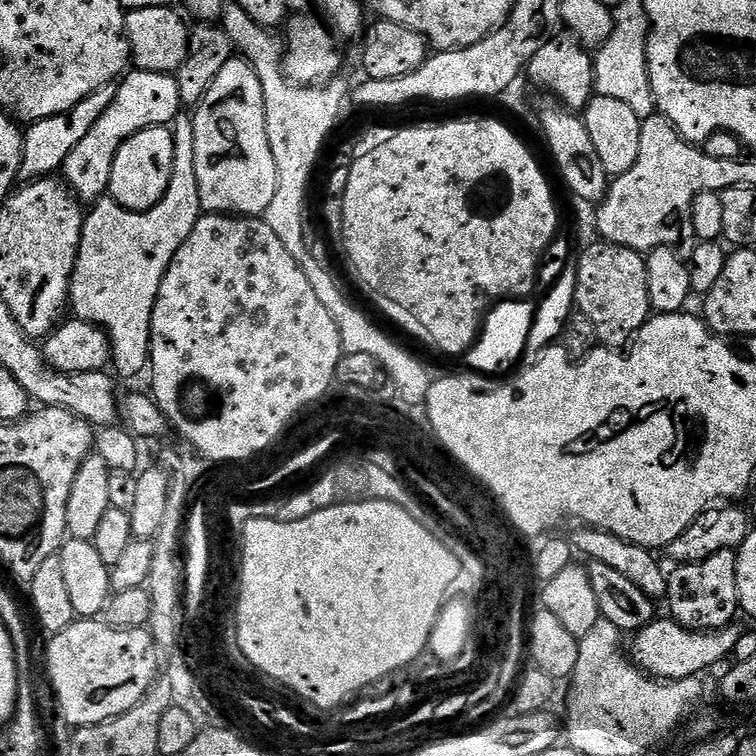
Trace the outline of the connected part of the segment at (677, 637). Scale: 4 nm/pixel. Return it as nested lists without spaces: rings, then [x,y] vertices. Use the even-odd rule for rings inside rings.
[[[657,618],[631,637],[630,658],[637,668],[657,680],[688,682],[691,676],[729,659],[734,646],[738,646],[740,633],[741,629],[736,626],[718,628],[715,632],[692,632],[674,619]]]

